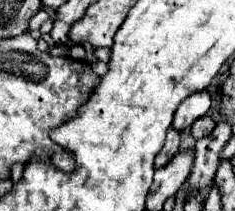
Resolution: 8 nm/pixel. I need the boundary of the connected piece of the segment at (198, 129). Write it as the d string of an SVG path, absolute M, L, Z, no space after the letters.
M205 115L205 117L197 119L197 121L191 125L191 135L193 135L195 139L201 139L201 137L205 137L205 135L211 135L213 127L215 127L215 121L213 121L209 115Z

